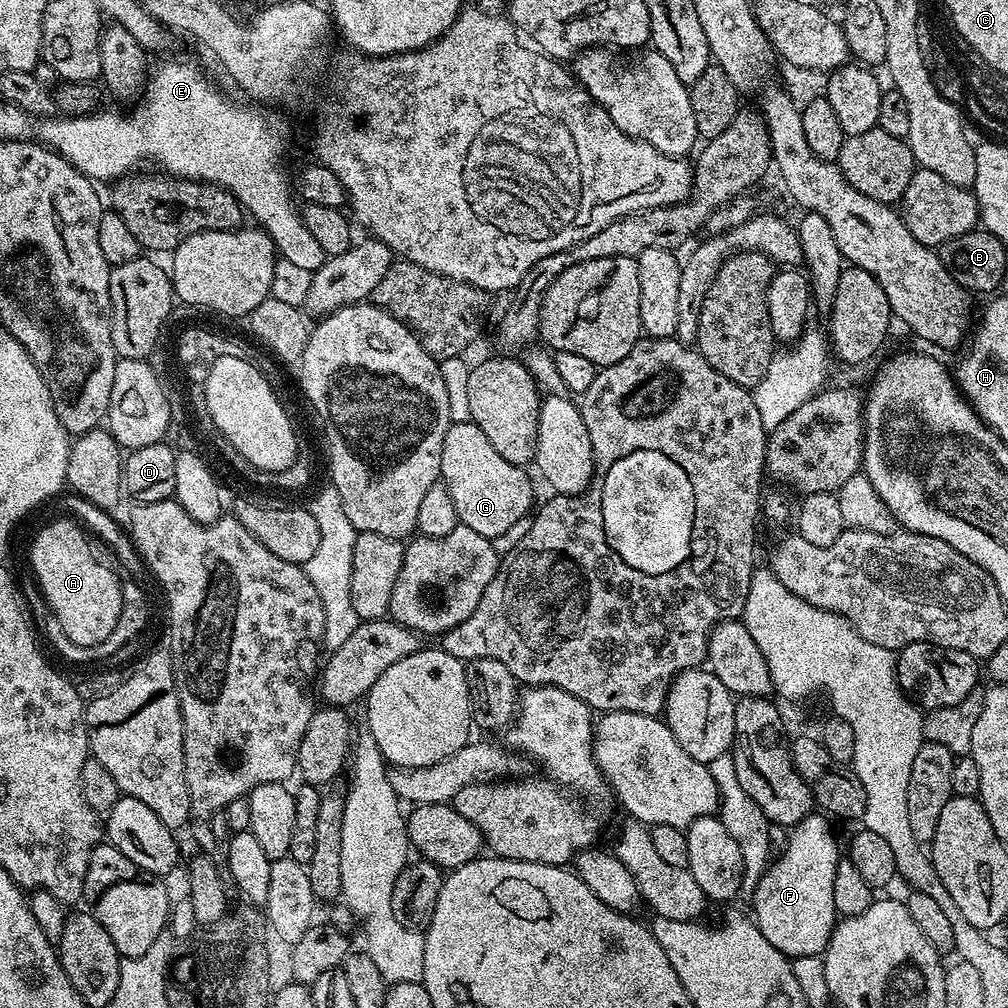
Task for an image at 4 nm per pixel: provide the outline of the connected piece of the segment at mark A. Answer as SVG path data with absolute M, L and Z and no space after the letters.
M56 518L53 524L46 525L32 540L32 572L44 591L51 615L58 626L62 626L66 638L78 646L98 646L98 642L106 642L114 626L118 626L118 614L122 614L122 580L107 564L95 560L93 545L88 544L84 534L85 529L72 518Z

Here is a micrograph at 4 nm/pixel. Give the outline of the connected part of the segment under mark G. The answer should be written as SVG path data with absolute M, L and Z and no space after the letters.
M471 422L448 425L442 442L440 480L454 502L460 523L470 530L489 538L501 536L514 522L525 519L533 511L532 480L524 471L521 465L506 462L490 446L490 438L482 434L478 425Z

